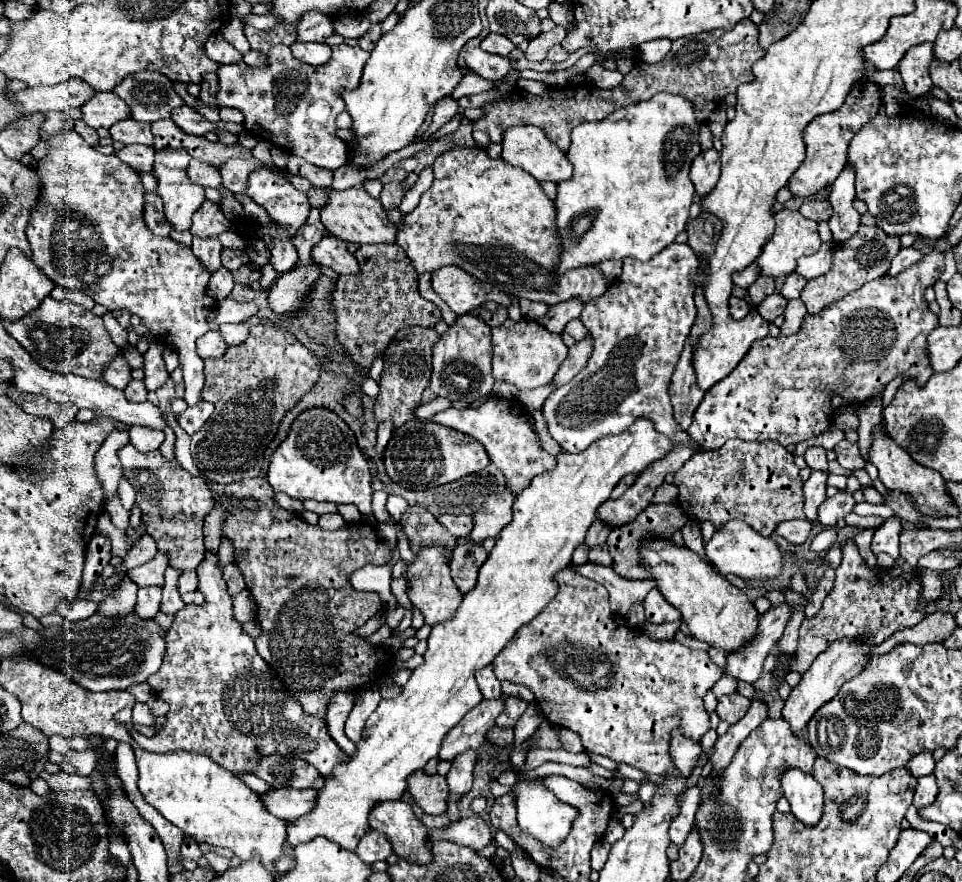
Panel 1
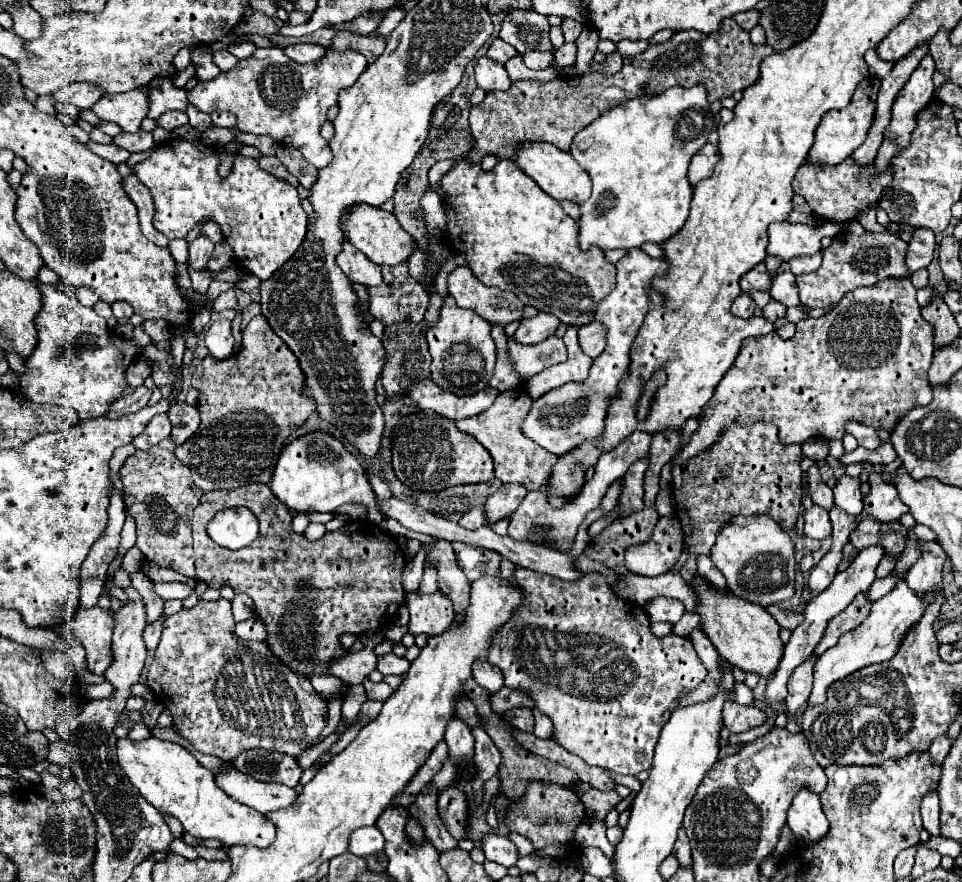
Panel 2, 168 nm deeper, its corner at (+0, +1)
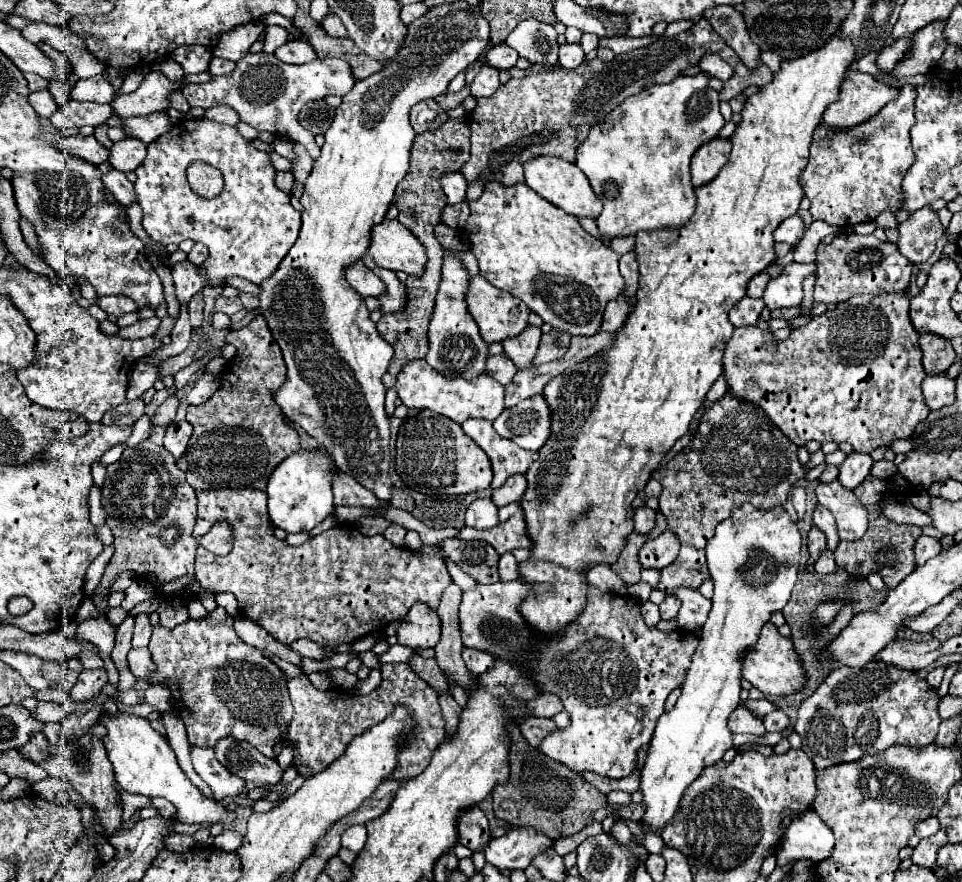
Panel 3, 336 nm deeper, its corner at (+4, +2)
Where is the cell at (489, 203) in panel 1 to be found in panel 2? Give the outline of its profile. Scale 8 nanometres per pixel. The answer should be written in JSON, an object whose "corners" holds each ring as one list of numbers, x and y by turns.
{"corners":[[461,158,441,178,439,186,445,190,441,200,447,219,447,242,465,256,469,268,485,286,509,290,517,294,523,304,551,312,567,326,583,326,593,320,591,310,615,288,615,264,609,264,599,248,591,248,589,252,577,248,577,222,561,210,557,200,541,192,539,184,525,176,513,160,499,160,493,170,485,172,481,164]]}

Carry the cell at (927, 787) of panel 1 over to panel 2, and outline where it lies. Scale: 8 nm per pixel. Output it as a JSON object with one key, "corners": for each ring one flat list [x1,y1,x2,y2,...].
{"corners":[[927,792,921,802,921,816,923,828,929,836,939,836,939,796,937,792]]}

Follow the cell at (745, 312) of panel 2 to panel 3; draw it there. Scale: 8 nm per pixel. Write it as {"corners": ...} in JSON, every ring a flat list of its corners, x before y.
{"corners":[[743,297,731,311,729,311,729,321,735,327,743,327,743,325,755,325,761,309,763,309,763,299,753,299,753,297]]}

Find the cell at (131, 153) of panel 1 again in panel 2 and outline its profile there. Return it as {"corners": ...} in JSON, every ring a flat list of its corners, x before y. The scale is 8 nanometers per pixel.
{"corners":[[89,142,87,148,95,154,99,154,101,158,113,162,113,164,121,164,121,162,127,162,127,158,131,156,131,152,119,148,117,144,97,144,97,142]]}

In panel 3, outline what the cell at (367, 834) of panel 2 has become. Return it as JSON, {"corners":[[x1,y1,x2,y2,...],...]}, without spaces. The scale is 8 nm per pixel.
{"corners":[[353,825,353,827,347,827,341,835,341,847,353,851,353,853,359,853,363,849,367,841,367,829,365,825]]}

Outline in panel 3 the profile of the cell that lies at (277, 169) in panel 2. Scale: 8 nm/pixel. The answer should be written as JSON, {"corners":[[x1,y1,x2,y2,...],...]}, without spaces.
{"corners":[[279,171,277,173,277,177,275,177,275,183,277,183,277,187,281,189,281,191,285,191,285,193,291,193,291,189,293,189,293,175,291,173,283,173,283,171]]}

